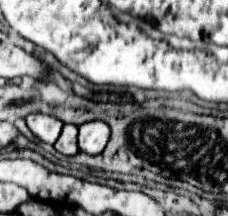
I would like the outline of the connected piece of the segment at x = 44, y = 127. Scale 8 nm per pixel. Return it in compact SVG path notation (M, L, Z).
M29 114L25 118L29 130L41 140L41 142L47 142L47 144L53 144L59 134L61 134L61 128L63 128L63 122L49 116L49 114Z

